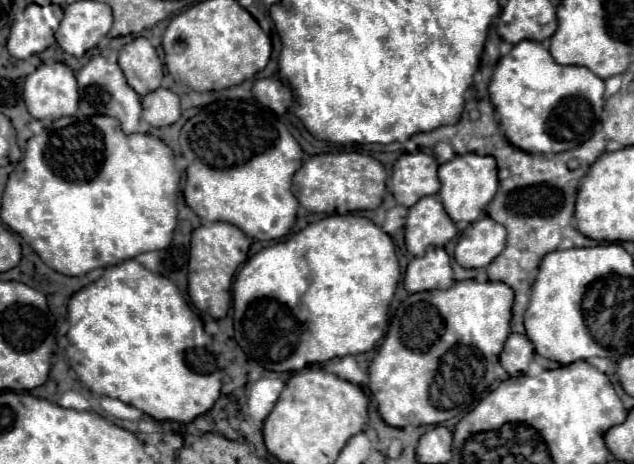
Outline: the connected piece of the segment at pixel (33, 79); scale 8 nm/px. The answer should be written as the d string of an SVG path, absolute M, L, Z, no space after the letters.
M64 63L40 65L26 77L24 103L34 119L56 121L76 115L78 85L74 71Z

